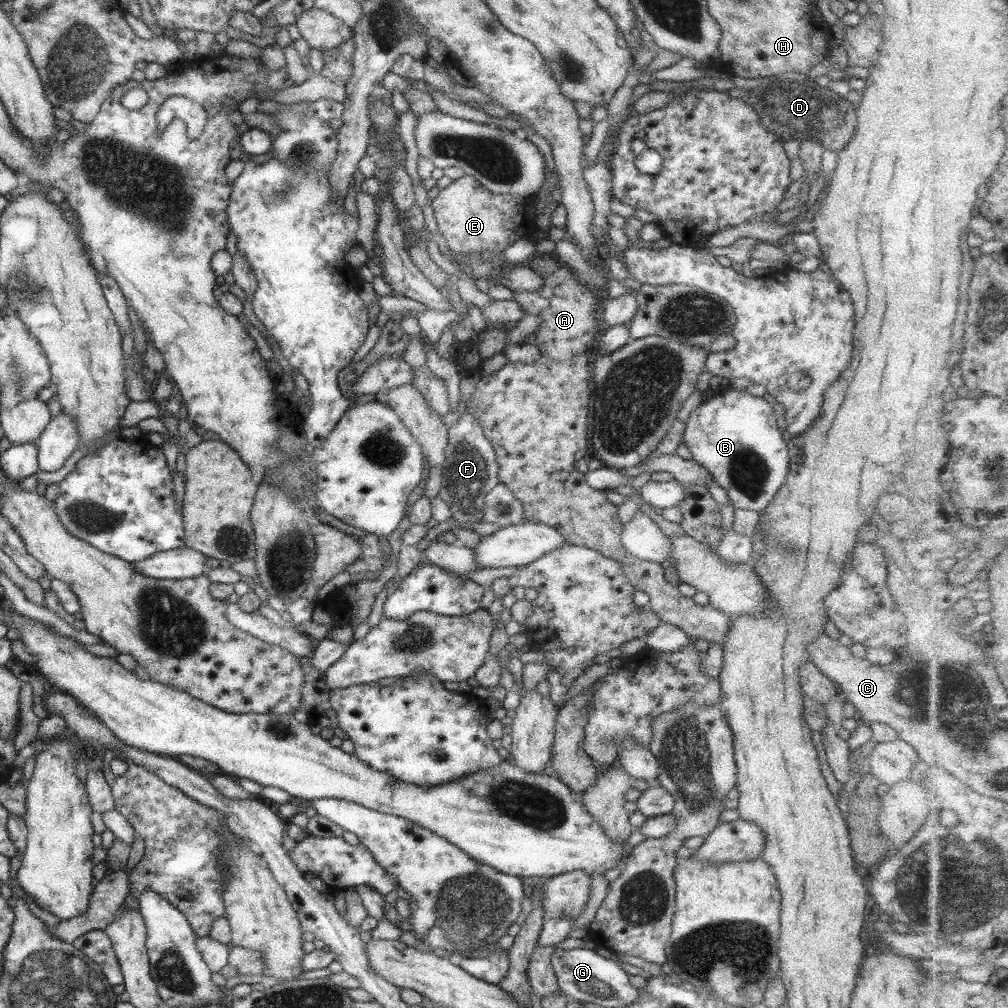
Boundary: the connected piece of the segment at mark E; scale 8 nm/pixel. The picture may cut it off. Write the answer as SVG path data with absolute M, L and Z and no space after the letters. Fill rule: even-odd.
M464 175L442 189L432 199L431 206L448 248L452 252L470 254L453 261L458 272L464 272L474 280L491 279L501 270L508 270L512 264L497 253L504 251L516 239L531 238L532 232L538 231L534 223L538 217L534 197L494 194L470 175Z

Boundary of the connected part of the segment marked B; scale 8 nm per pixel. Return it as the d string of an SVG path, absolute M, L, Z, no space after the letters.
M713 389L714 397L690 415L682 442L692 458L726 490L736 509L763 511L784 484L789 471L789 450L776 425L773 404L742 389Z

